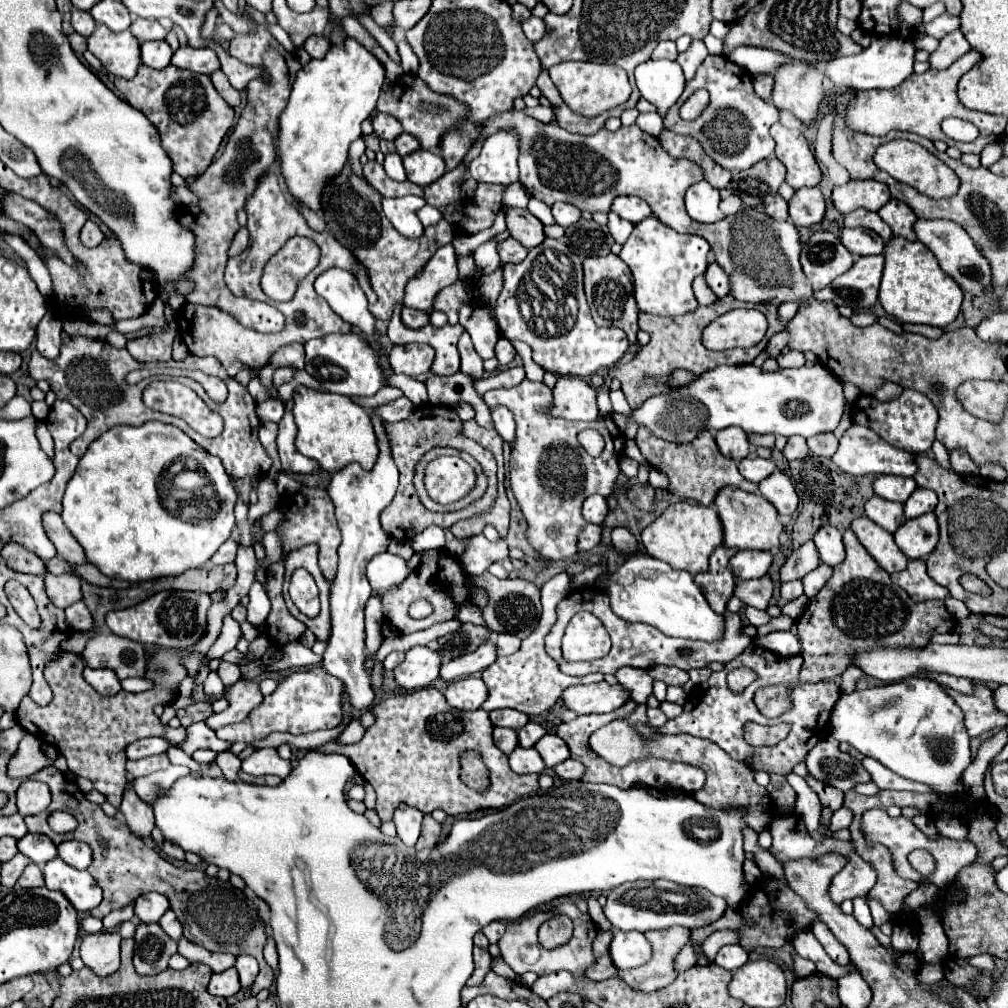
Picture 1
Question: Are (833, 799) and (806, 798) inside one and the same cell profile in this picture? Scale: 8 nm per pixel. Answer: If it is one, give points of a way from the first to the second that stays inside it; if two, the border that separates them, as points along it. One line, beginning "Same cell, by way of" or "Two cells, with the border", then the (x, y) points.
Two cells, with the border (805, 778), (807, 784), (809, 784), (809, 786), (819, 795), (819, 800), (821, 800), (821, 802), (823, 803), (825, 810)

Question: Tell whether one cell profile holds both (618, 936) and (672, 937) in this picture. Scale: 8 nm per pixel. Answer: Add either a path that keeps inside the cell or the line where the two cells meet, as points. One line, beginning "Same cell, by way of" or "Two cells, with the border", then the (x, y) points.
Two cells, with the border (618, 971), (638, 968), (652, 958), (652, 948), (644, 933)

